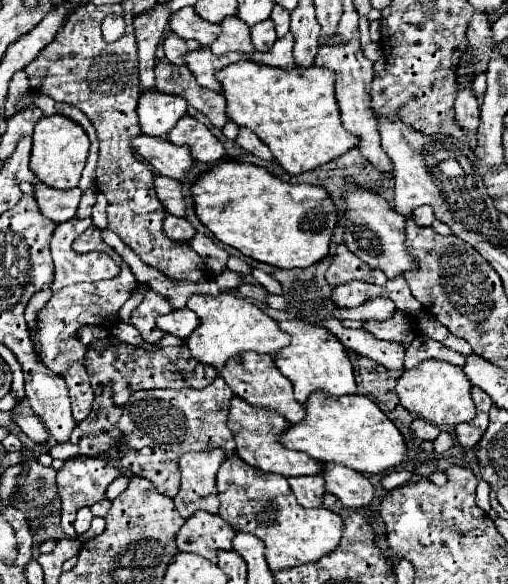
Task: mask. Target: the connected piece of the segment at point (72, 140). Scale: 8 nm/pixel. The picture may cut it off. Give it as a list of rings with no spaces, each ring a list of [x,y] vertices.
[[[51,114],[51,116],[43,116],[35,122],[31,170],[47,186],[53,186],[59,190],[75,188],[79,182],[81,170],[85,168],[87,154],[89,154],[89,138],[87,138],[85,130],[71,118],[67,118],[63,114]]]

